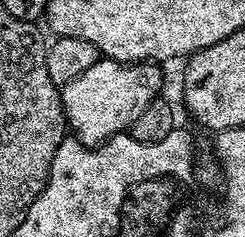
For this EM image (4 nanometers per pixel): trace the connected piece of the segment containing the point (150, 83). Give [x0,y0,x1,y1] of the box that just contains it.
[60,57,164,147]

